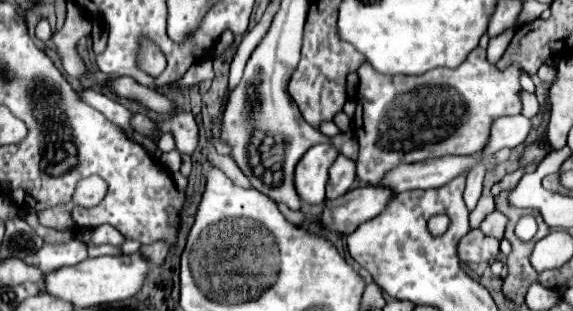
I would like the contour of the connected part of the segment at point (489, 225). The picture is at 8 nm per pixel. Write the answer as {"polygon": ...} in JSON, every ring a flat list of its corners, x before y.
{"polygon":[[494,211,492,215,488,215,486,219,484,219,484,223,482,223,482,231,486,233,486,235,490,235,490,237,496,237,498,241,504,237,504,231,506,231,506,215,502,215,502,213,498,213,498,211]]}

